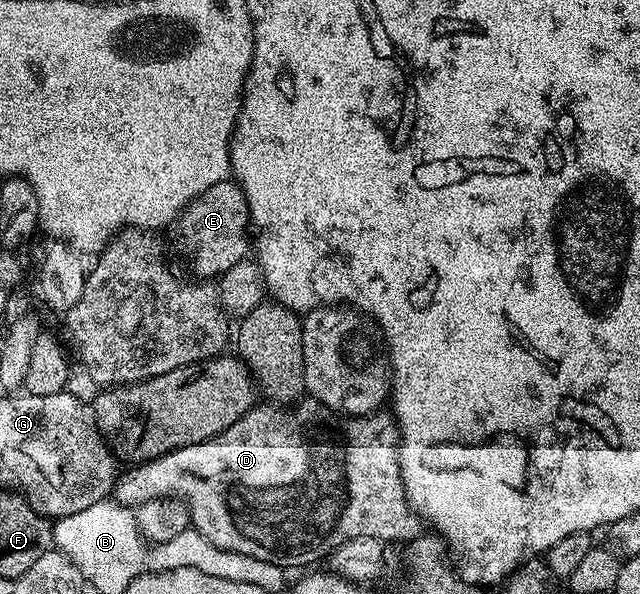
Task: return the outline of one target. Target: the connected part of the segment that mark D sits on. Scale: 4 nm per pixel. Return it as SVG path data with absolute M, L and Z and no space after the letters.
M311 397L301 398L285 407L280 405L260 406L253 406L251 411L245 413L238 421L234 421L234 425L230 425L230 429L226 429L221 435L216 435L201 443L186 445L182 449L174 449L170 453L159 455L157 459L149 459L129 466L127 468L129 471L125 475L123 472L116 480L115 502L119 503L121 507L135 509L151 499L179 499L188 509L191 526L202 537L206 537L206 541L210 541L210 545L218 545L218 549L226 549L234 553L246 553L246 557L258 557L258 561L270 561L285 569L311 568L316 565L311 565L311 563L316 563L319 559L320 562L327 560L332 551L338 549L338 545L342 545L346 541L354 541L354 537L374 537L389 545L404 545L422 534L422 520L408 504L406 497L406 489L400 472L400 428L397 427L395 418L391 414L373 413L341 418L337 412L332 411L329 407L324 407L317 399Z

